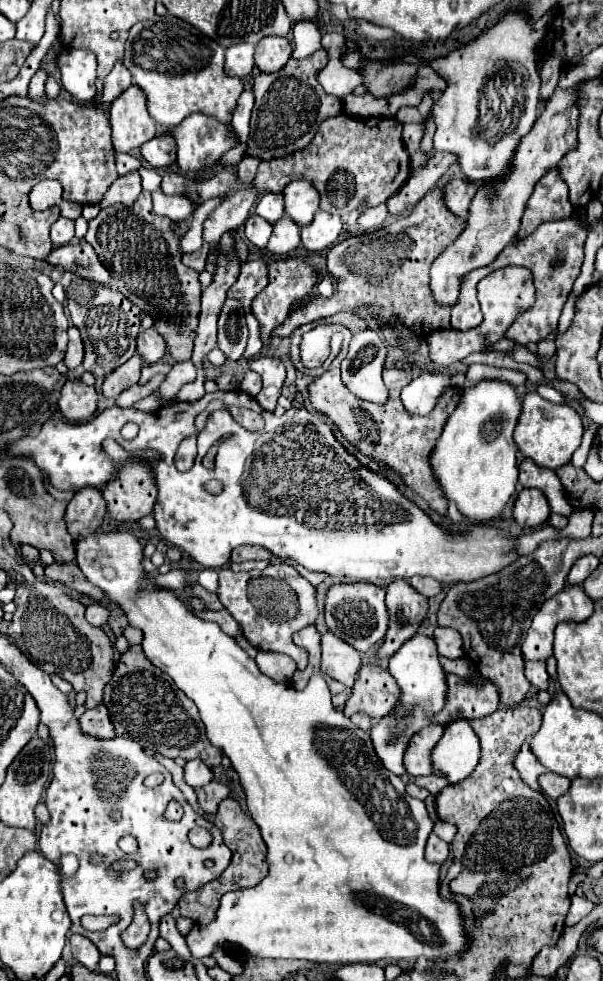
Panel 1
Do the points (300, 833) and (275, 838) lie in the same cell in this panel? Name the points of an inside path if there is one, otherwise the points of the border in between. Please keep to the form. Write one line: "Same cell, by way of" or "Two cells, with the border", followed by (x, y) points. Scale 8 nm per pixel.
Same cell, by way of (286, 830)

